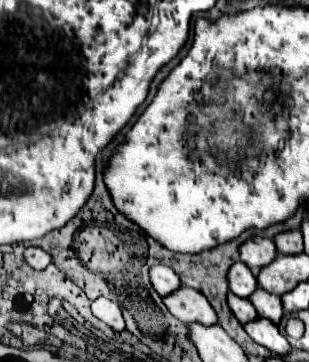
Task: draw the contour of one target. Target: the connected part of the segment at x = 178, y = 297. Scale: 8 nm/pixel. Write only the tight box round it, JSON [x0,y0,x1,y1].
[162,286,216,324]

